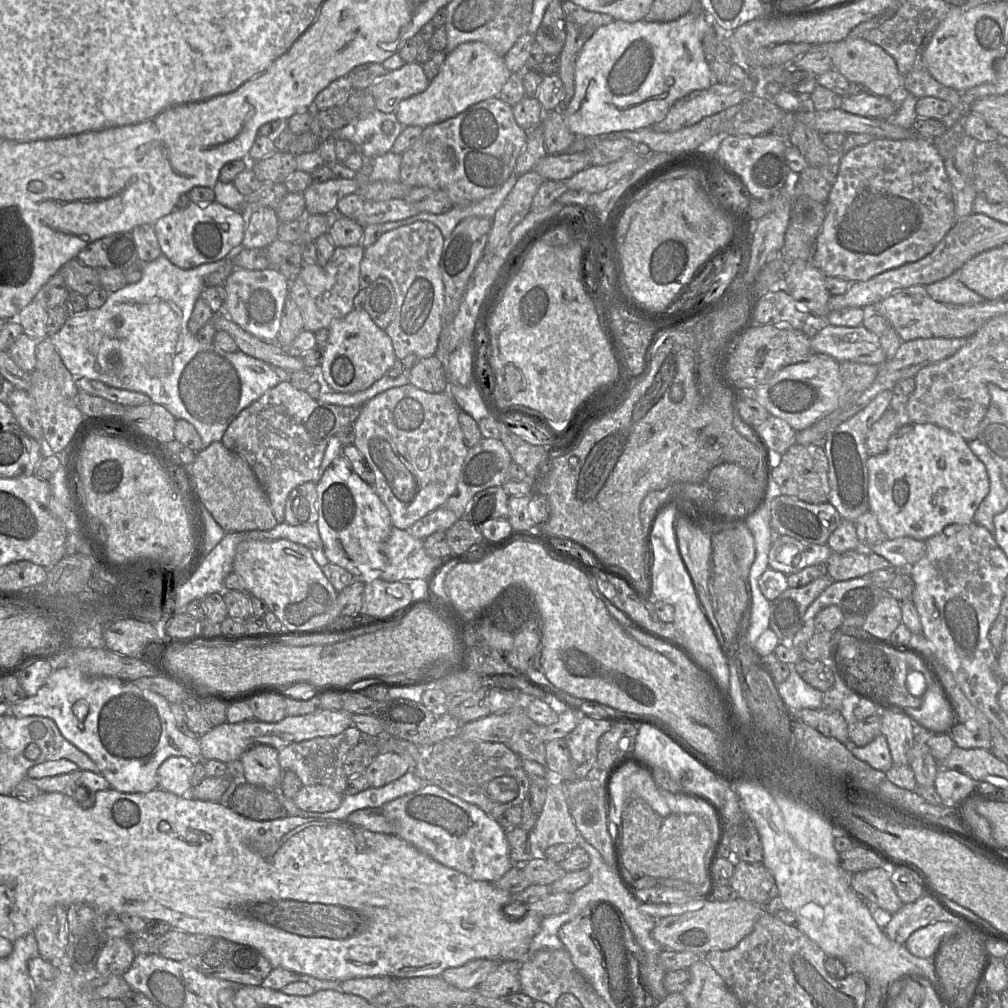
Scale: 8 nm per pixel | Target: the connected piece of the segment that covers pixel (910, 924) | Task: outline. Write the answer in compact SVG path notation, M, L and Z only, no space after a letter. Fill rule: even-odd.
M925 894L912 903L903 904L893 915L886 916L884 932L891 940L904 944L917 929L934 921L947 920L948 916L940 901ZM943 913L945 918L942 917Z

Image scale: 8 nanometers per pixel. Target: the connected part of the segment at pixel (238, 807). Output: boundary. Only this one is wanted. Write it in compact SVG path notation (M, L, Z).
M245 782L237 786L229 807L252 820L274 820L288 815L283 805L284 797L280 787L266 789Z

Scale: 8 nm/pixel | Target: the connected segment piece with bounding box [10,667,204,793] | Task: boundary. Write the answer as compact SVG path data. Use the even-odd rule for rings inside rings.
M56 667L35 695L10 704L10 713L17 718L36 715L52 719L61 734L86 753L97 764L111 788L119 792L142 793L158 788L158 768L169 757L183 756L195 765L204 761L198 737L187 736L177 728L171 703L162 695L140 688L131 681L87 677L80 668ZM80 699L86 700L89 706L82 723L73 713L73 706Z

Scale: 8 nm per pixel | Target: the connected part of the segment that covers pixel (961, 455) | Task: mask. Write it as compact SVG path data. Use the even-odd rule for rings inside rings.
M906 423L898 428L891 436L887 450L879 455L870 456L868 459L869 471L869 504L870 511L875 515L880 527L888 539L910 537L925 541L928 538L940 534L948 524L968 524L974 521L975 513L990 491L990 479L985 464L972 452L968 441L961 435L951 432L932 423Z

